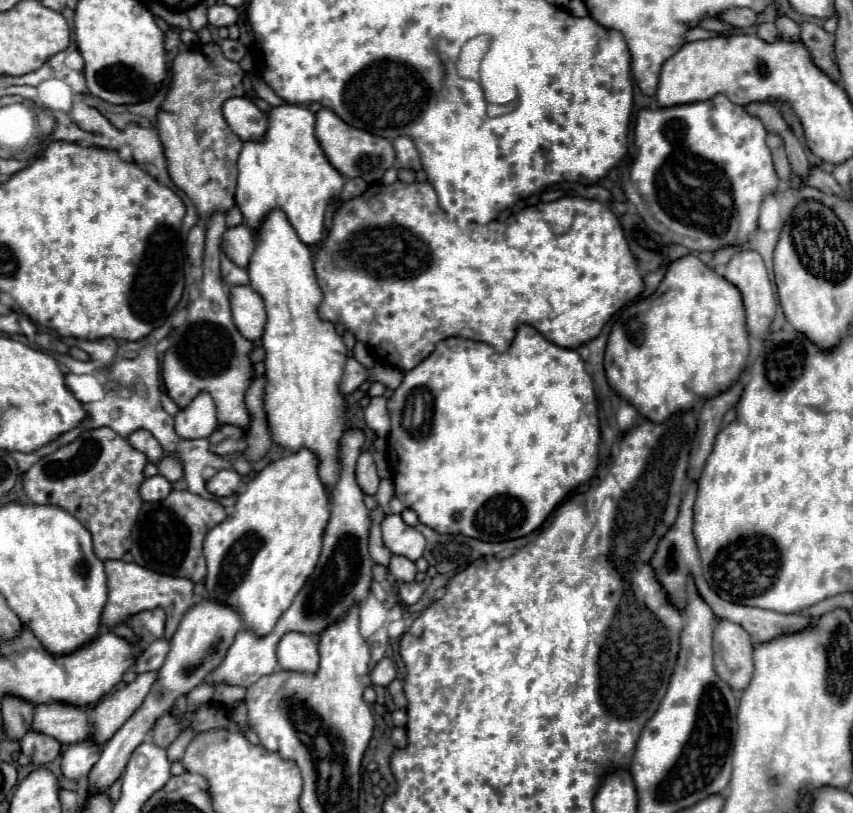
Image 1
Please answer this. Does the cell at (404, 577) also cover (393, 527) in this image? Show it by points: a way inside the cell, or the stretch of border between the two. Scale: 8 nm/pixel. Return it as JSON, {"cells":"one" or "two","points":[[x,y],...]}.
{"cells":"two","points":[[392,555],[400,555],[401,557],[407,557],[407,559],[410,559],[411,561],[415,562]]}

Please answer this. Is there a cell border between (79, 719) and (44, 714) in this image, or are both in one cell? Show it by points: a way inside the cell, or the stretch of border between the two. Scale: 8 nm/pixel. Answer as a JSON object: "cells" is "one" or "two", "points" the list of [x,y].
{"cells":"one","points":[[78,717]]}

